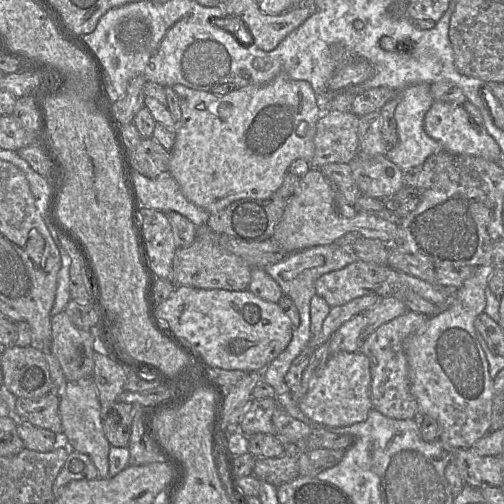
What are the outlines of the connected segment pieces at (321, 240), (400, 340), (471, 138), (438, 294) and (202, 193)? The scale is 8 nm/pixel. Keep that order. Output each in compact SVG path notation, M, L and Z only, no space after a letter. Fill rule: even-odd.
M311 168L300 178L272 238L288 253L315 246L330 245L347 233L359 233L364 238L379 239L390 246L400 246L396 223L367 212L358 212L354 218L340 215L335 207L335 188L317 168Z
M407 311L403 315L381 325L362 343L360 351L370 362L371 399L373 409L398 420L412 420L420 417L417 401L410 391L409 366L405 353L405 342L424 325L430 316Z
M433 101L424 118L424 130L448 152L478 156L494 162L500 158L500 147L489 135L484 123L476 122L462 105Z
M358 260L341 270L320 276L315 282L315 290L316 294L322 297L331 308L344 305L353 299L367 295L399 298L407 290L412 290L438 307L445 308L458 289L452 286L430 284L420 278L398 272L388 266L380 266Z
M280 74L267 84L248 85L225 95L194 90L181 84L171 88L179 97L182 119L176 125L176 139L170 151L168 171L187 200L210 214L226 208L236 200L263 200L271 197L282 185L294 160L310 162L314 156L316 125L326 109L323 100L318 98L307 81L293 80ZM301 122L306 122L308 126L303 136L297 134Z

